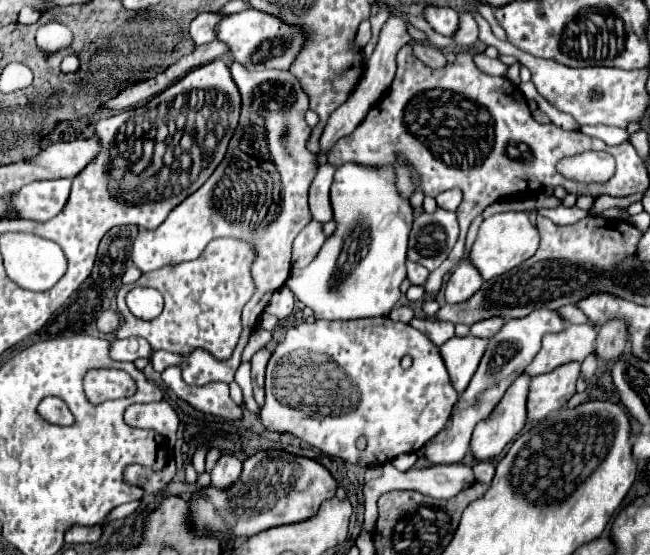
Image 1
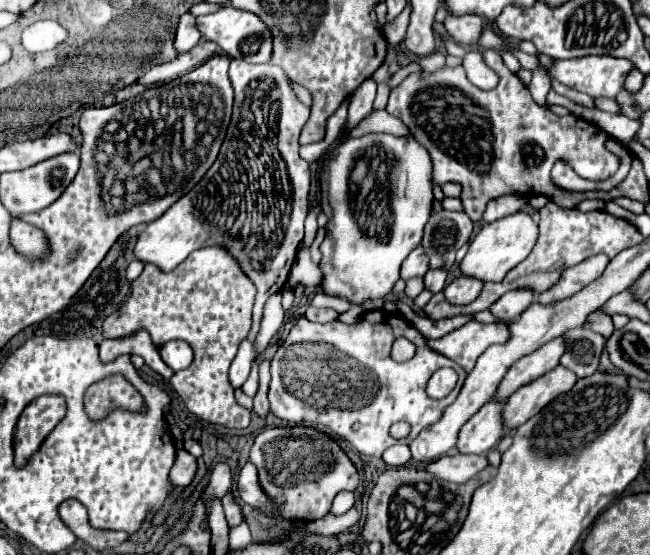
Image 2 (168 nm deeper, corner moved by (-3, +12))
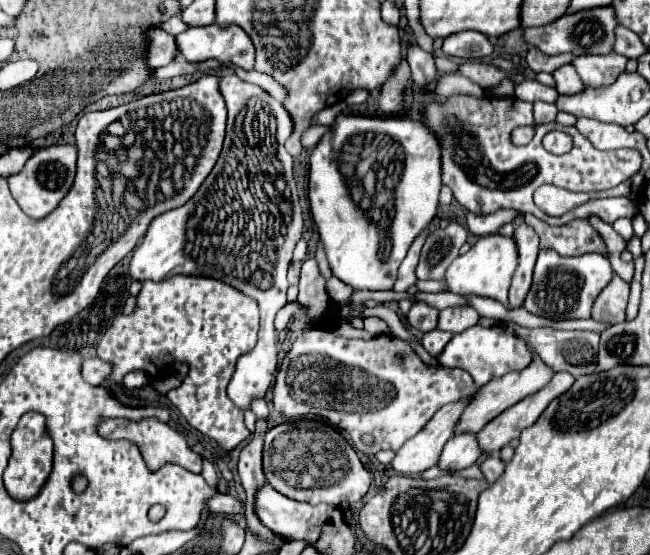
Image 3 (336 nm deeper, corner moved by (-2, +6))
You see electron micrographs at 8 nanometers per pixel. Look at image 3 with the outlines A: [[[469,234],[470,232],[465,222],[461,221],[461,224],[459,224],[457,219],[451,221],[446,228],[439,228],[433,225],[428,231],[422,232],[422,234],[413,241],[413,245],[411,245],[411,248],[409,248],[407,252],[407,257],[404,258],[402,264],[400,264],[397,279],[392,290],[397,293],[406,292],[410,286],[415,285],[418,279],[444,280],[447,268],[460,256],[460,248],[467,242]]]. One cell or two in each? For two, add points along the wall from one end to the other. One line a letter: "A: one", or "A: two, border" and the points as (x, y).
A: two, border (426, 231), (424, 242), (419, 252), (418, 263), (414, 271), (418, 278)

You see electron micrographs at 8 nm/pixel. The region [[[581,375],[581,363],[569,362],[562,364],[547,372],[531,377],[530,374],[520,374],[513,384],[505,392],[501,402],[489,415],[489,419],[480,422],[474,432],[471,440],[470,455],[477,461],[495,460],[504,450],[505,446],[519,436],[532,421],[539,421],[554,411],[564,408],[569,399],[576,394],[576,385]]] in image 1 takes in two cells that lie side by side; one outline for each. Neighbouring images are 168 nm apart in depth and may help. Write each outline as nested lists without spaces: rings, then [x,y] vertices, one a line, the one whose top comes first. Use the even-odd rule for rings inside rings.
[[[569,362],[532,377],[527,395],[528,421],[539,421],[554,411],[564,408],[576,394],[576,385],[581,375],[581,363]]]
[[[520,374],[520,376],[513,381],[513,384],[509,386],[501,402],[499,402],[497,407],[491,412],[489,419],[483,420],[483,422],[480,422],[480,424],[474,428],[470,455],[475,457],[477,461],[494,461],[504,450],[503,448],[512,440],[515,441],[519,433],[524,431],[525,427],[530,424],[527,416],[527,395],[531,385],[531,379],[530,374]]]

